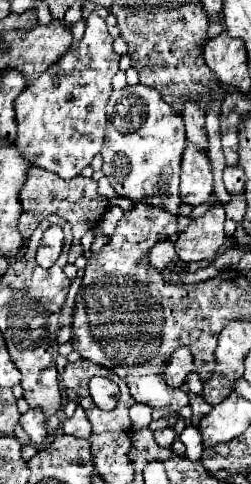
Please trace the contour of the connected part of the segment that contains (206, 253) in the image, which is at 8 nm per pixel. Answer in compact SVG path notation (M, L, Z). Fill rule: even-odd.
M217 205L209 209L205 215L193 219L181 233L175 243L177 255L181 261L201 261L207 257L215 257L219 247L225 243L225 209Z

